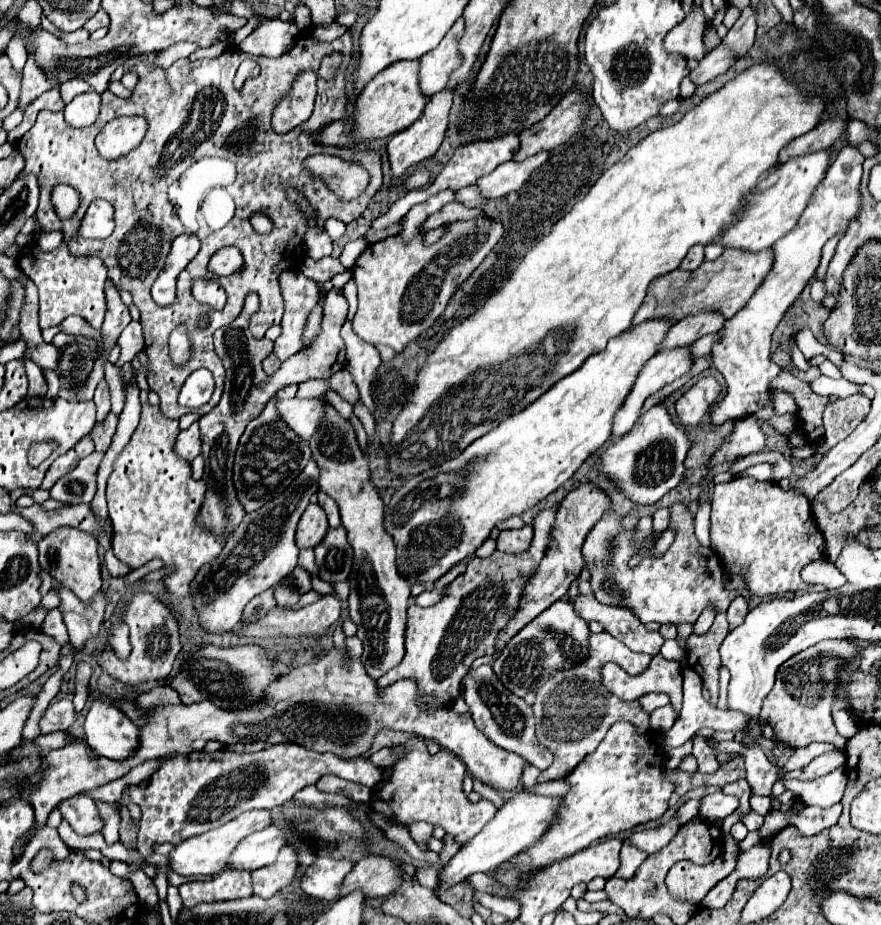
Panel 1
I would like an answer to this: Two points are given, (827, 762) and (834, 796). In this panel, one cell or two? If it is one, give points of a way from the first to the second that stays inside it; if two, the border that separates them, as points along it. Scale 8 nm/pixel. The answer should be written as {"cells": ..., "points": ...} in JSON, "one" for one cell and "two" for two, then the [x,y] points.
{"cells":"two","points":[[782,782],[783,779],[813,781],[813,779],[827,775],[827,773],[839,769],[839,767],[845,767]]}

